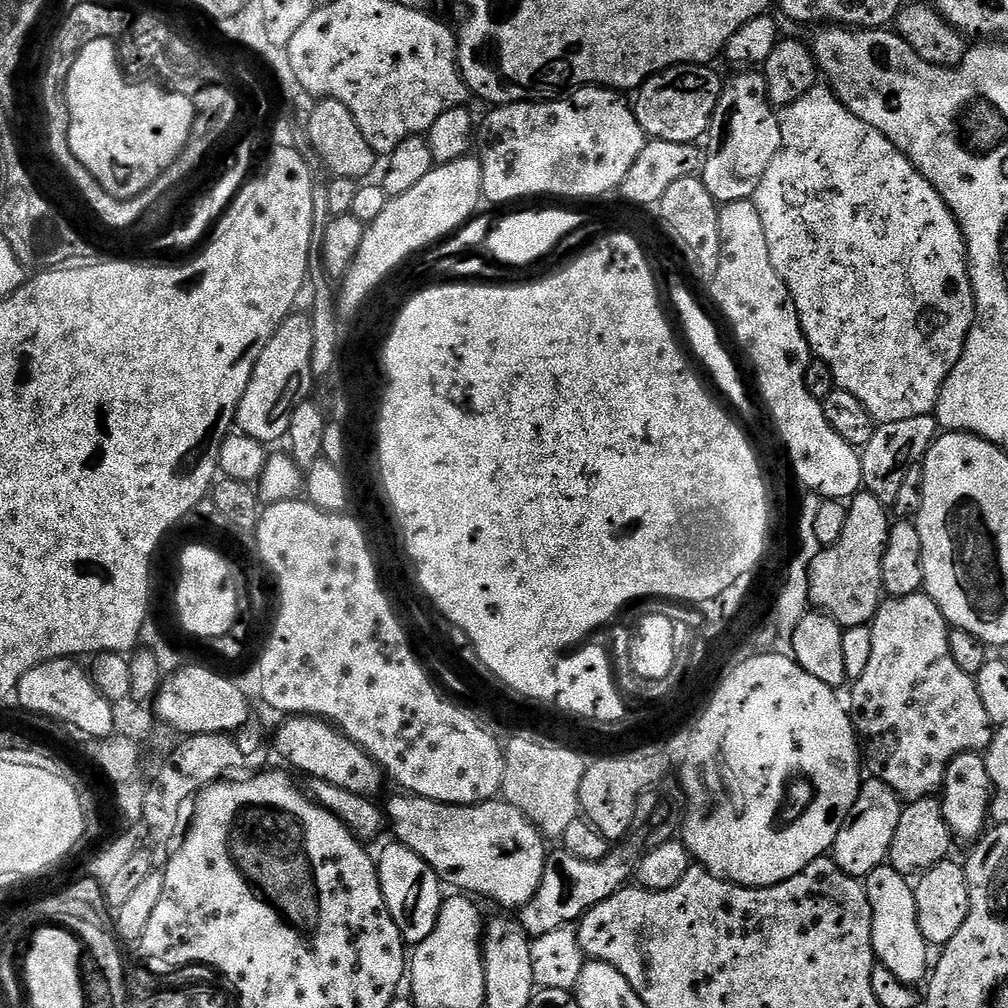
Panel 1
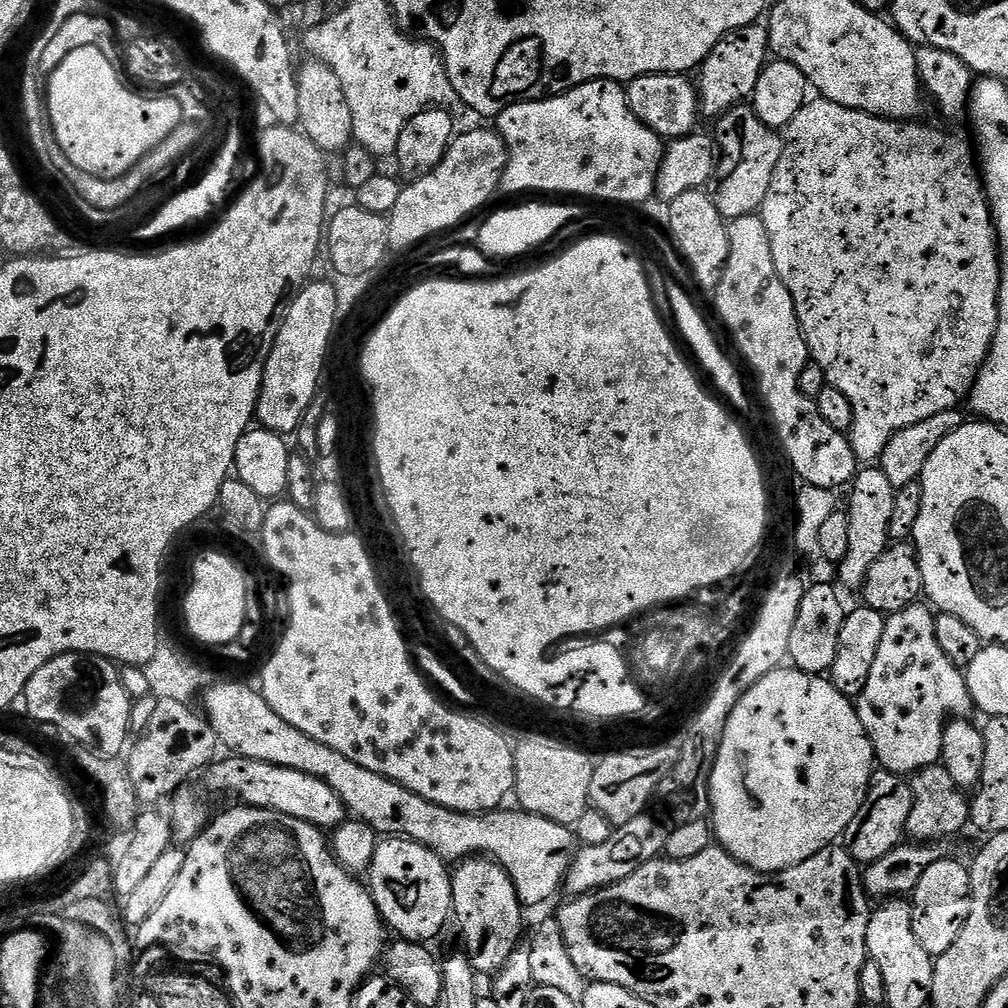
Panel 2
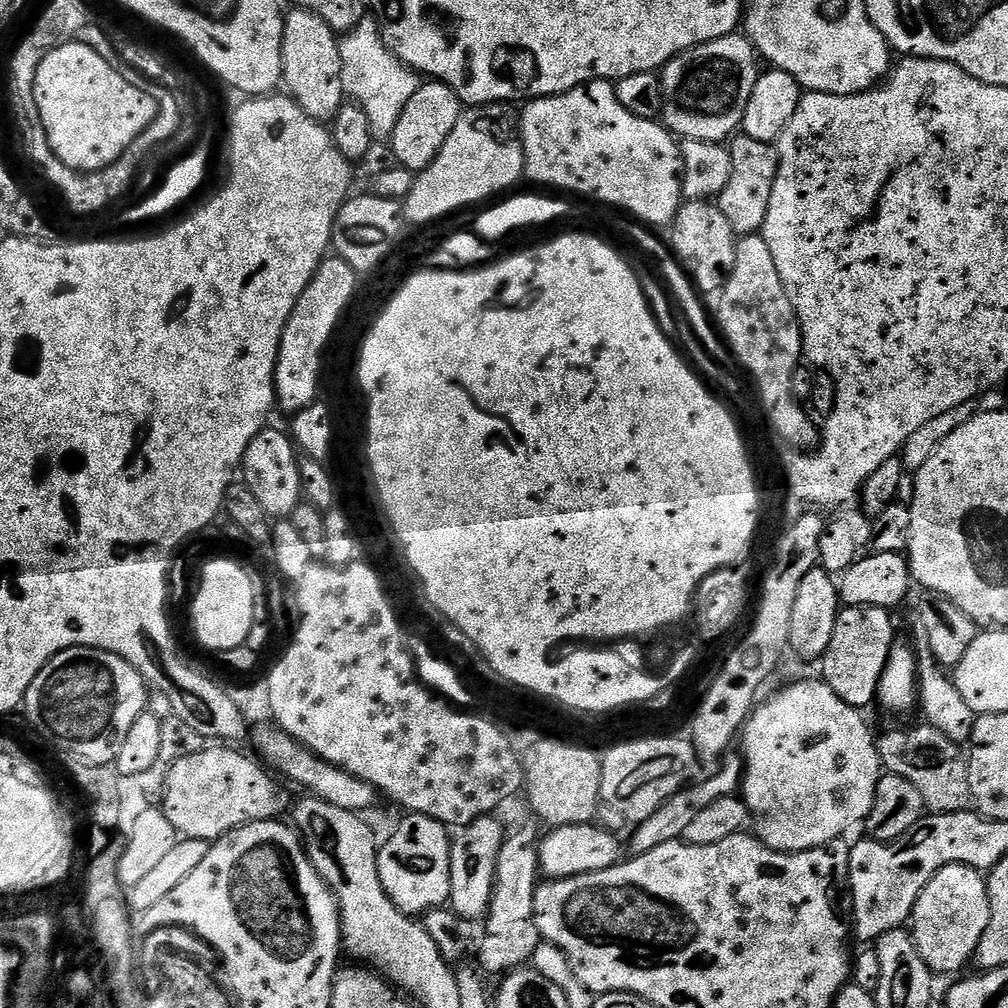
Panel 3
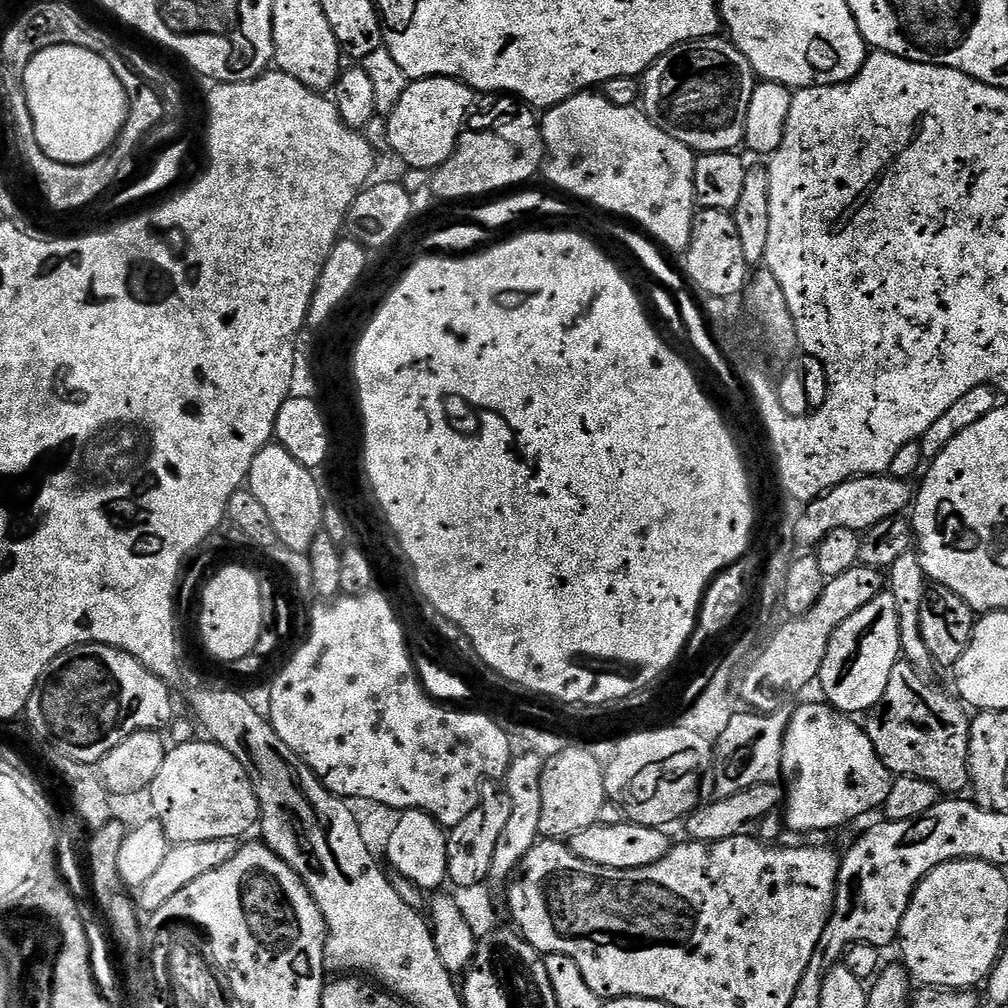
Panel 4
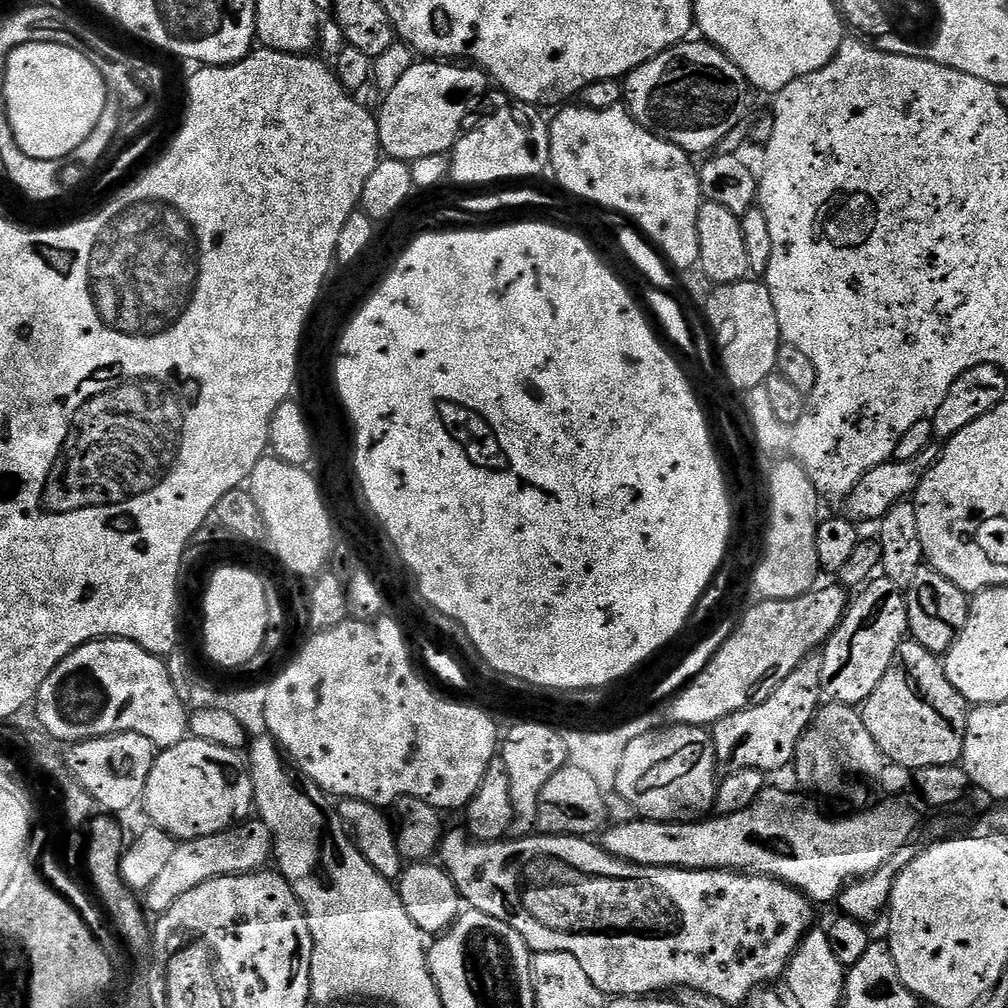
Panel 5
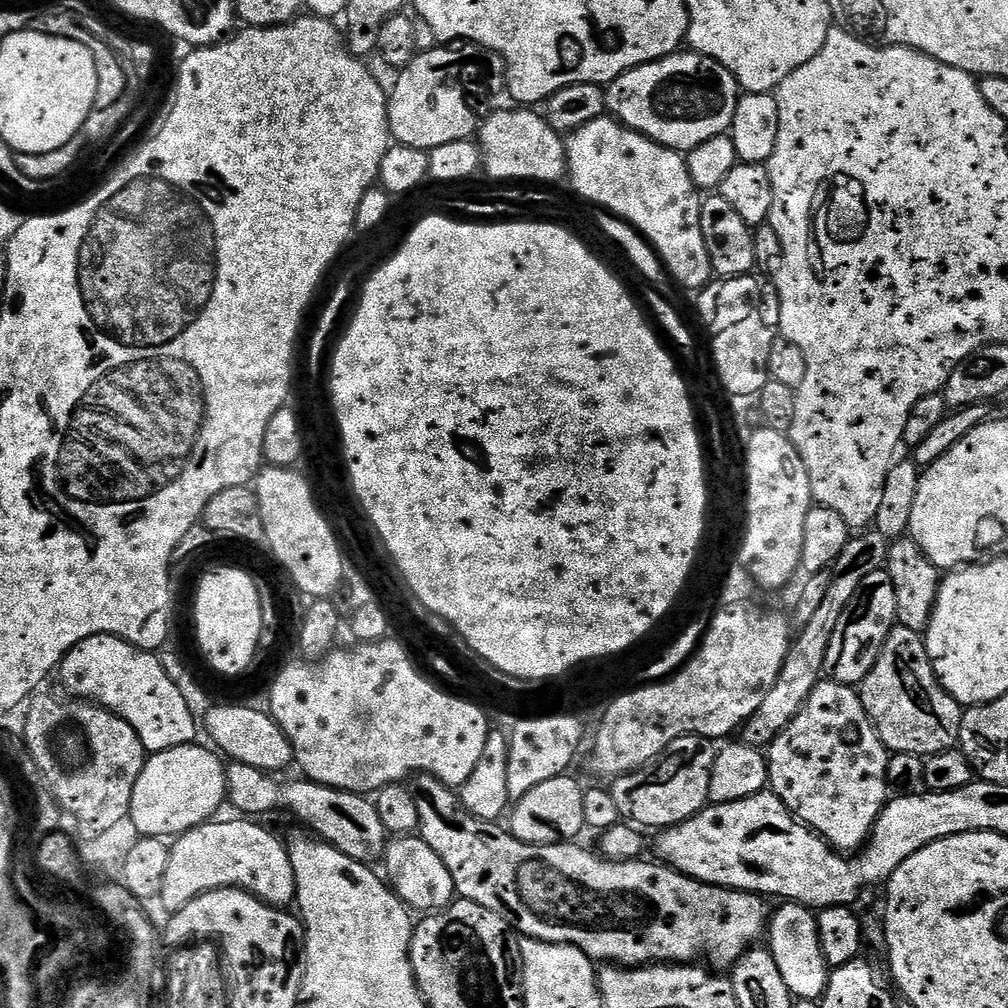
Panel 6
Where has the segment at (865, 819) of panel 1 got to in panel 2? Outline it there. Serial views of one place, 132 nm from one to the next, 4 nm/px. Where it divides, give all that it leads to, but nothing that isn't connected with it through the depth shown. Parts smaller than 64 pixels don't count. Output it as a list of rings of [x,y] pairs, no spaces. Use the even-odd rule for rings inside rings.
[[[873,771],[868,783],[868,793],[854,814],[854,822],[844,832],[843,847],[856,859],[857,864],[867,866],[878,858],[890,854],[902,843],[906,836],[910,810],[912,809],[912,785],[905,777],[895,776],[893,772]]]

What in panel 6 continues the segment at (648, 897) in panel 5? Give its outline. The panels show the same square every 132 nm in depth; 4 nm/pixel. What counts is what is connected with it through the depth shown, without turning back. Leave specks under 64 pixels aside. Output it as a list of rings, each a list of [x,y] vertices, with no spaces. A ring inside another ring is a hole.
[[[424,773],[415,775],[411,779],[408,789],[413,794],[415,805],[418,809],[418,835],[426,842],[426,846],[430,846],[430,850],[434,850],[434,854],[438,854],[438,858],[442,858],[442,863],[446,865],[446,870],[450,870],[450,878],[454,878],[456,896],[462,900],[478,902],[478,906],[486,906],[486,910],[494,910],[494,914],[498,914],[498,918],[506,918],[508,925],[519,933],[521,937],[529,940],[550,942],[551,944],[578,946],[578,950],[582,950],[594,962],[603,962],[608,966],[642,968],[654,964],[691,964],[699,961],[698,958],[701,956],[702,959],[709,960],[709,962],[704,962],[711,965],[713,969],[731,970],[736,967],[736,964],[742,959],[744,953],[749,948],[761,943],[762,937],[767,933],[770,908],[764,905],[767,904],[765,897],[755,892],[739,892],[733,888],[719,888],[713,884],[703,884],[701,880],[691,880],[690,877],[683,876],[675,868],[667,867],[663,863],[655,862],[656,864],[647,864],[647,859],[644,858],[627,860],[626,862],[606,860],[595,851],[592,851],[592,853],[587,852],[584,848],[579,848],[579,843],[576,842],[527,844],[518,838],[514,838],[507,827],[499,828],[501,826],[499,823],[491,820],[479,820],[471,816],[461,806],[459,795],[453,789],[447,788],[442,781],[435,780],[434,777],[427,776]]]

